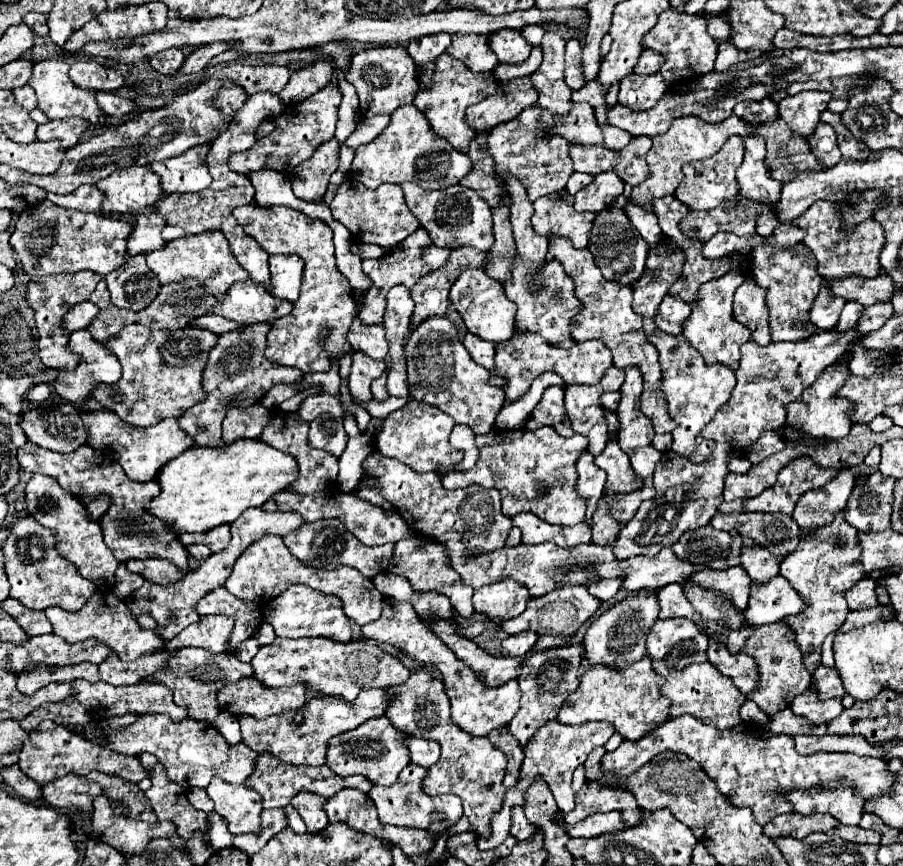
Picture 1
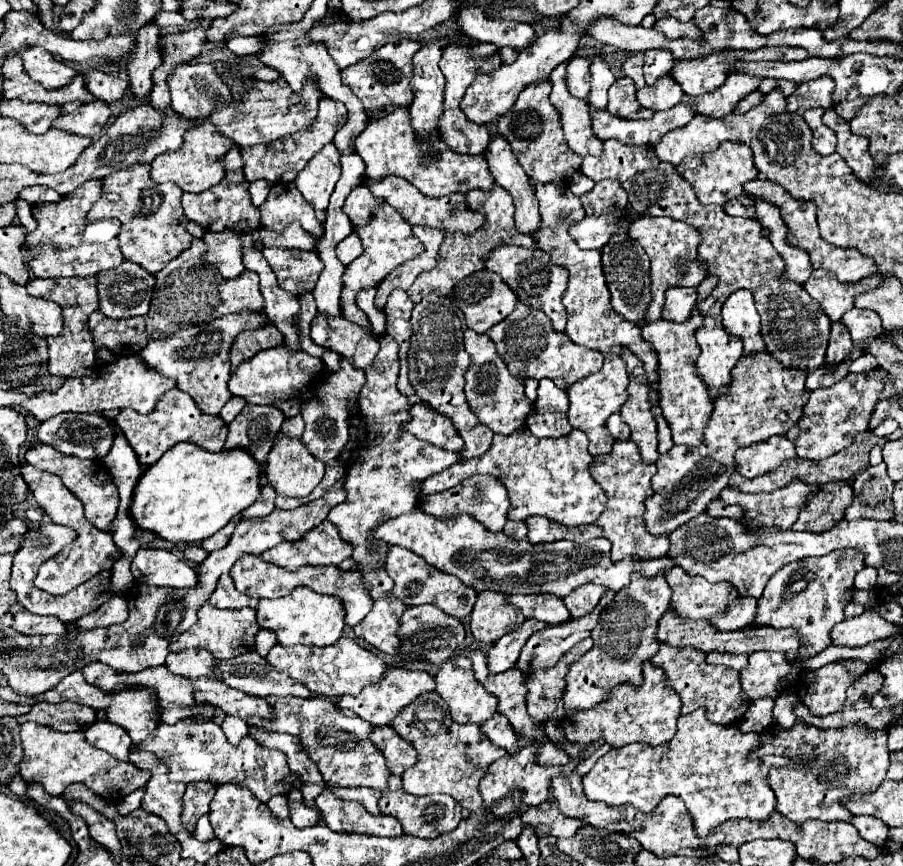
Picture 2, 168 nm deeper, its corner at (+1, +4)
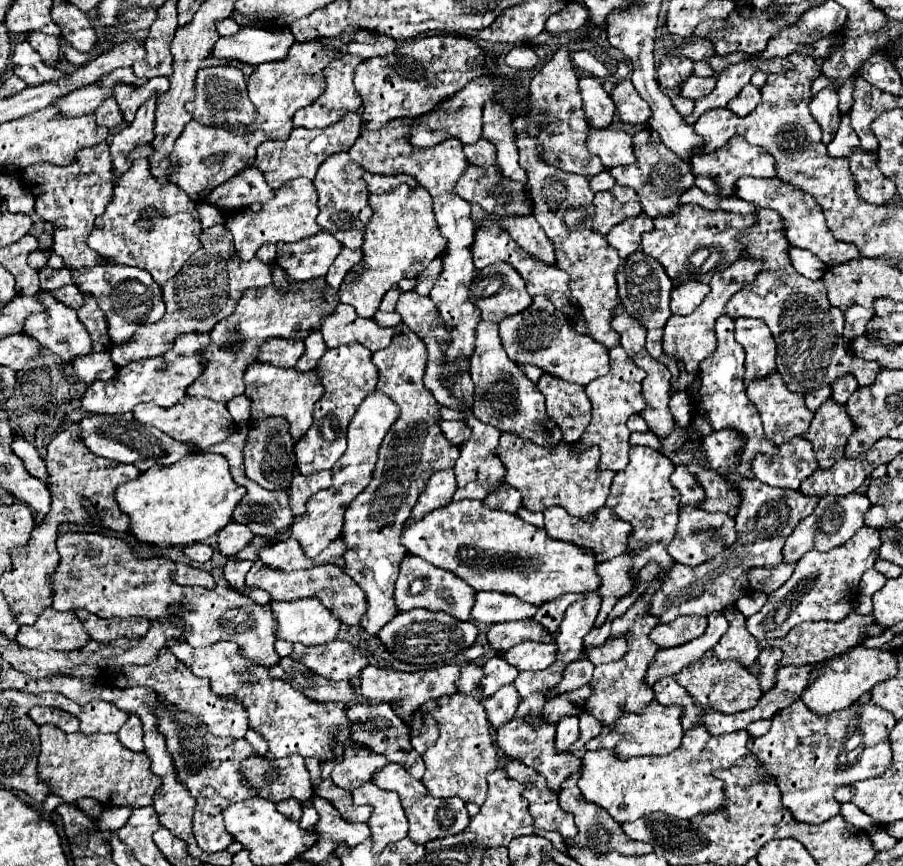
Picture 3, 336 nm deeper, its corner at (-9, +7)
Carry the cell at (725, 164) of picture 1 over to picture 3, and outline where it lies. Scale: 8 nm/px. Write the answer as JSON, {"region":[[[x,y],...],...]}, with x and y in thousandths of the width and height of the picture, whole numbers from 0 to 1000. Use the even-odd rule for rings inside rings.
{"region":[[[822,157],[808,159],[800,171],[786,176],[786,178],[771,178],[764,182],[764,196],[769,203],[786,203],[788,210],[795,215],[797,226],[806,229],[813,226],[813,215],[817,206],[822,203],[837,203],[837,206],[855,206],[859,203],[857,196],[857,182],[853,182],[850,176],[839,173],[837,169],[831,169]]]}

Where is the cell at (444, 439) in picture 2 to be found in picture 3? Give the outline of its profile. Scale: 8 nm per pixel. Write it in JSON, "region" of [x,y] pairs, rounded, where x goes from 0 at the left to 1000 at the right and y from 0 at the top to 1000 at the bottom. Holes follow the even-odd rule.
{"region":[[[487,485],[485,492],[492,499],[492,503],[496,506],[496,510],[501,510],[503,515],[509,515],[514,508],[520,506],[520,494],[514,487],[494,487],[494,485]]]}

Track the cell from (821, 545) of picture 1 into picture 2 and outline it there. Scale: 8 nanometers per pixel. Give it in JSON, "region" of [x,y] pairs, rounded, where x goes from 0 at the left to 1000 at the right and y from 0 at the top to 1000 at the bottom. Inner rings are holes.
{"region":[[[928,634],[913,643],[897,643],[868,652],[868,657],[850,671],[846,687],[839,692],[831,724],[882,724],[886,726],[886,736],[890,736],[888,761],[901,759],[921,742],[919,729],[935,715],[935,701],[944,694],[946,685],[946,666],[957,655],[957,641],[948,634]]]}

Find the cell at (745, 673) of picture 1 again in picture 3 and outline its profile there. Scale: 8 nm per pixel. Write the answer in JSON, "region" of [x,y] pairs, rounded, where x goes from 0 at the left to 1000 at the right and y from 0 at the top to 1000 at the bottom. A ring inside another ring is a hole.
{"region":[[[808,700],[802,707],[804,707],[804,714],[808,718],[808,727],[800,734],[795,746],[791,746],[791,753],[797,760],[797,764],[813,762],[825,771],[829,771],[842,755],[839,741],[826,727],[826,723],[824,723],[826,714],[822,714],[822,709],[808,707]]]}

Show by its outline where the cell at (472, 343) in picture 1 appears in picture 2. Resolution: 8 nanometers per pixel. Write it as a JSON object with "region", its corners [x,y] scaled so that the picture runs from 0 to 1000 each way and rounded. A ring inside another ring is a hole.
{"region":[[[516,380],[514,401],[523,412],[523,419],[514,433],[516,435],[514,454],[516,454],[518,468],[525,475],[525,479],[529,482],[529,486],[534,491],[543,493],[547,500],[556,500],[556,502],[565,502],[571,495],[578,495],[583,491],[583,482],[589,472],[589,465],[580,456],[578,440],[563,431],[558,417],[549,408],[549,401],[545,398],[545,391],[538,385],[529,387],[523,380]]]}

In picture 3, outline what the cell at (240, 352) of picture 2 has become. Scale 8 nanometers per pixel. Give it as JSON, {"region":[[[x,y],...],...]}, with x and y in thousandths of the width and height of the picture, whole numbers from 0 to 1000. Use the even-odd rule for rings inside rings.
{"region":[[[297,390],[290,395],[286,416],[306,423],[326,423],[337,406],[337,395],[326,395],[326,390]]]}

